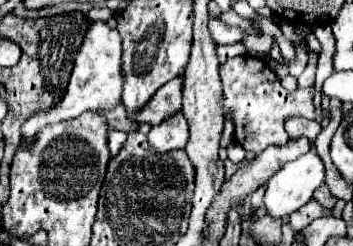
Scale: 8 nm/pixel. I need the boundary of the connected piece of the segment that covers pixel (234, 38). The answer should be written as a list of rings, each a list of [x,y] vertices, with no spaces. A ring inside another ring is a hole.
[[[209,18],[209,30],[213,32],[213,38],[217,40],[217,44],[237,44],[247,36],[243,28],[227,26],[219,18]]]

